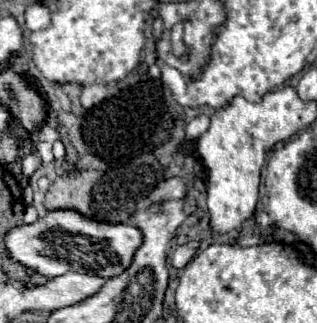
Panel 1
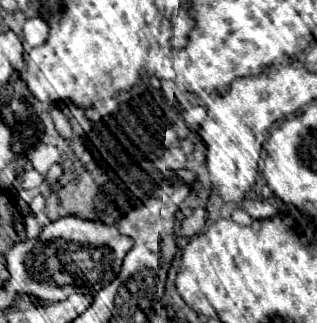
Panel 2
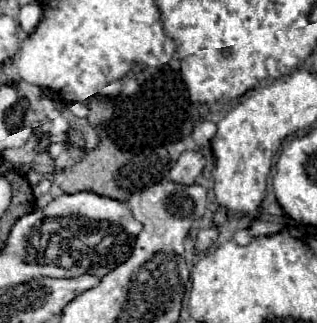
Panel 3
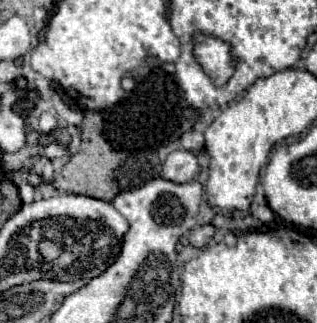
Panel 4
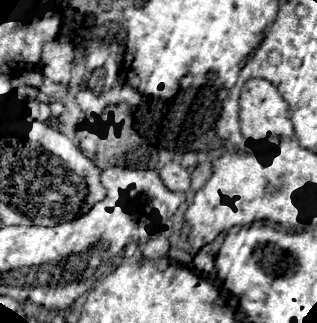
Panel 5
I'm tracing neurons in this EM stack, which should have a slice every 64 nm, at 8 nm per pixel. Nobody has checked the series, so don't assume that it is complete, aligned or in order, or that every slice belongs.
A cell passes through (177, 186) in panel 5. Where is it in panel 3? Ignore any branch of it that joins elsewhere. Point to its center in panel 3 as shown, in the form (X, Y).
(185, 171)

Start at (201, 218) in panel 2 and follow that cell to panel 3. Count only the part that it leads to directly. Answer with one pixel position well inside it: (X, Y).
(206, 238)

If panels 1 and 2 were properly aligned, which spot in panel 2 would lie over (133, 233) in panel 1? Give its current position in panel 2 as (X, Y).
(127, 239)

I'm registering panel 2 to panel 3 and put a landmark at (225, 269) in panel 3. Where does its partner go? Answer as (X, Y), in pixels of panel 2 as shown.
(218, 248)

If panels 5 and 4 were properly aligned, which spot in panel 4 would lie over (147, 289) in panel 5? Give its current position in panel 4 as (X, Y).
(229, 262)

